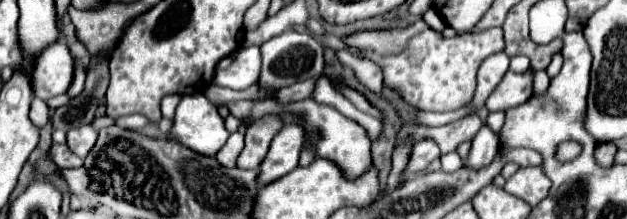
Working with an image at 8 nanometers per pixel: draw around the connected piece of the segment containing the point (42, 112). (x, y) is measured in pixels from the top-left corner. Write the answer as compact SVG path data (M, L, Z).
M34 99L32 101L32 109L30 109L30 119L36 127L44 127L50 119L50 109L42 99Z

